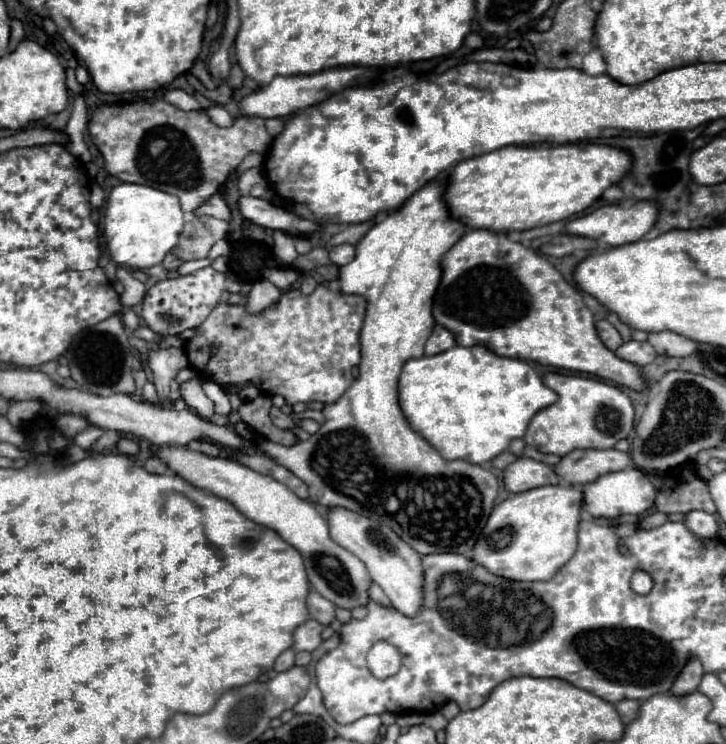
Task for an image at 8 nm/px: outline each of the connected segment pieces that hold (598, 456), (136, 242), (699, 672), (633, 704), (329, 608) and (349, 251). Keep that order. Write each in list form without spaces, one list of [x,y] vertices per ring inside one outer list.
[[[616,448],[608,450],[572,450],[554,466],[554,472],[572,486],[596,482],[600,476],[626,470],[630,456]]]
[[[118,184],[112,188],[104,210],[104,238],[116,264],[146,270],[164,260],[178,244],[184,226],[184,212],[178,198],[142,184]]]
[[[690,656],[688,662],[686,662],[686,666],[682,668],[682,672],[678,674],[678,678],[672,684],[674,694],[688,694],[690,690],[696,690],[698,684],[700,684],[700,680],[702,680],[702,676],[704,676],[702,662],[698,658]]]
[[[620,700],[614,706],[616,706],[616,710],[618,710],[624,724],[632,722],[636,718],[636,714],[638,714],[638,702],[636,700]]]
[[[310,590],[306,604],[308,604],[310,616],[312,616],[314,620],[322,622],[322,624],[330,624],[330,622],[336,618],[336,616],[334,616],[334,608],[336,608],[336,606],[334,606],[332,602],[326,602],[326,598],[322,598],[316,590]]]
[[[340,244],[330,248],[330,260],[336,266],[344,266],[346,262],[350,262],[354,258],[354,246],[352,244]]]

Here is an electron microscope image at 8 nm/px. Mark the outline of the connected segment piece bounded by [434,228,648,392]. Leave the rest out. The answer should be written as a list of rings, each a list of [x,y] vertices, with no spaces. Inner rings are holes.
[[[470,228],[462,240],[444,254],[442,282],[434,296],[434,320],[448,328],[460,346],[480,344],[494,350],[498,356],[536,360],[544,366],[586,372],[634,392],[644,392],[648,388],[648,378],[642,368],[622,360],[602,344],[596,334],[594,316],[586,308],[580,292],[564,280],[548,258],[542,258],[536,250],[510,240],[504,232]]]

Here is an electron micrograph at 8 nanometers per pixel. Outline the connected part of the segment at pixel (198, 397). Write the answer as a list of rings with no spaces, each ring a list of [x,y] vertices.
[[[198,378],[188,380],[186,384],[182,384],[182,386],[180,386],[180,392],[182,392],[182,398],[186,400],[186,404],[188,404],[192,410],[196,410],[202,418],[210,418],[210,416],[214,414],[214,402],[204,396]]]

